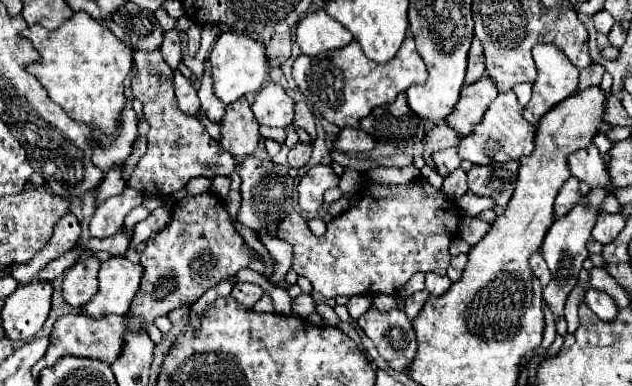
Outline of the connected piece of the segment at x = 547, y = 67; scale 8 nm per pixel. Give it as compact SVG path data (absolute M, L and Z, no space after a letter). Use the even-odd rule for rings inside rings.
M554 45L534 47L532 59L538 69L538 79L534 81L532 99L524 107L524 119L532 125L538 125L544 113L578 89L580 71Z

